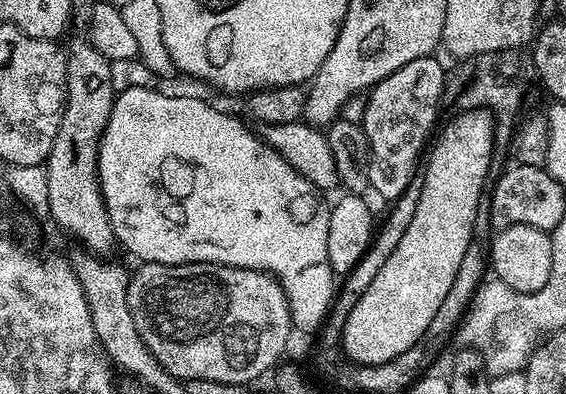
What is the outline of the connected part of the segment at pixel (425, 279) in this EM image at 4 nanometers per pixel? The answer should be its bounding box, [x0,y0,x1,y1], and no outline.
[340,109,494,368]

